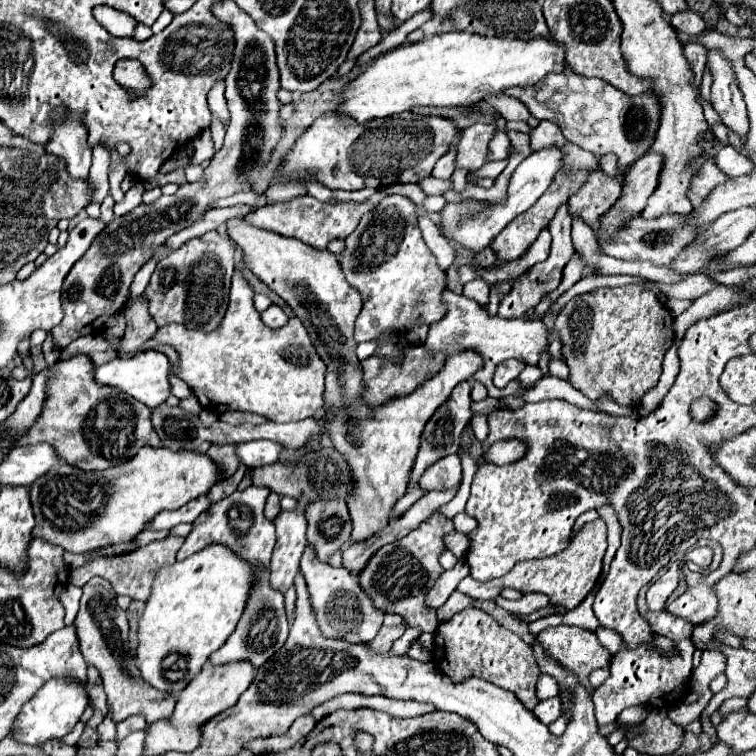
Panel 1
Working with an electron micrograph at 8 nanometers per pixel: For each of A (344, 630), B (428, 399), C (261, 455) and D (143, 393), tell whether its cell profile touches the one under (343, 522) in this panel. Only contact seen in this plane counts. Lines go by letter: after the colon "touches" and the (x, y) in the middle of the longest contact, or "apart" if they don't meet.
A: touches (316, 554)
B: touches (351, 521)
C: apart
D: apart

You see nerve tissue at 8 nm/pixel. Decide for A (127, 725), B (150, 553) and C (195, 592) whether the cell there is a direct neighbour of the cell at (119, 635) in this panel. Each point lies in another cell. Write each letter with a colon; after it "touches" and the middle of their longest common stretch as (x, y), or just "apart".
A: touches (135, 715)
B: touches (105, 580)
C: touches (147, 681)

